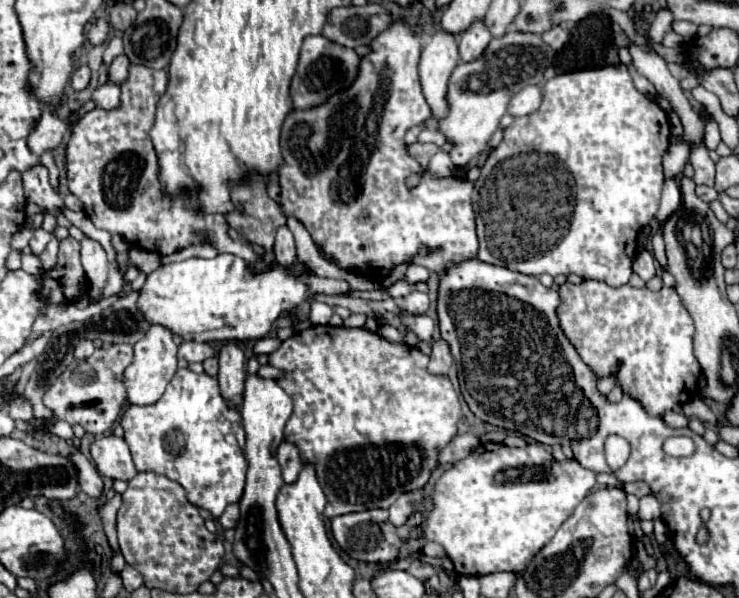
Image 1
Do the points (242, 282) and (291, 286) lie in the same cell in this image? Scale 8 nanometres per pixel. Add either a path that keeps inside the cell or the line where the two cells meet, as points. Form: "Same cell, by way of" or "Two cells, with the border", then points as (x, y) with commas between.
Same cell, by way of (255, 291)

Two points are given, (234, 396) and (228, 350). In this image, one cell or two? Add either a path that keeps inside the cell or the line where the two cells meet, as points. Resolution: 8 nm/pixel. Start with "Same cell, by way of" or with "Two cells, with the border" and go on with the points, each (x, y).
Same cell, by way of (233, 352)

